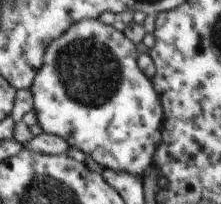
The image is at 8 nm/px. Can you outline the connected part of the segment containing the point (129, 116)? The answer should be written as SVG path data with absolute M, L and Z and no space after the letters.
M88 19L74 23L61 37L58 37L48 48L43 56L43 63L34 79L31 91L33 94L33 111L38 117L38 124L45 133L61 136L70 148L77 148L90 155L92 159L103 169L113 171L126 171L134 176L143 177L146 171L152 167L152 157L161 143L161 126L163 123L163 110L157 92L152 86L151 79L139 69L137 58L139 57L136 47L122 32L113 26L101 23L99 19Z

